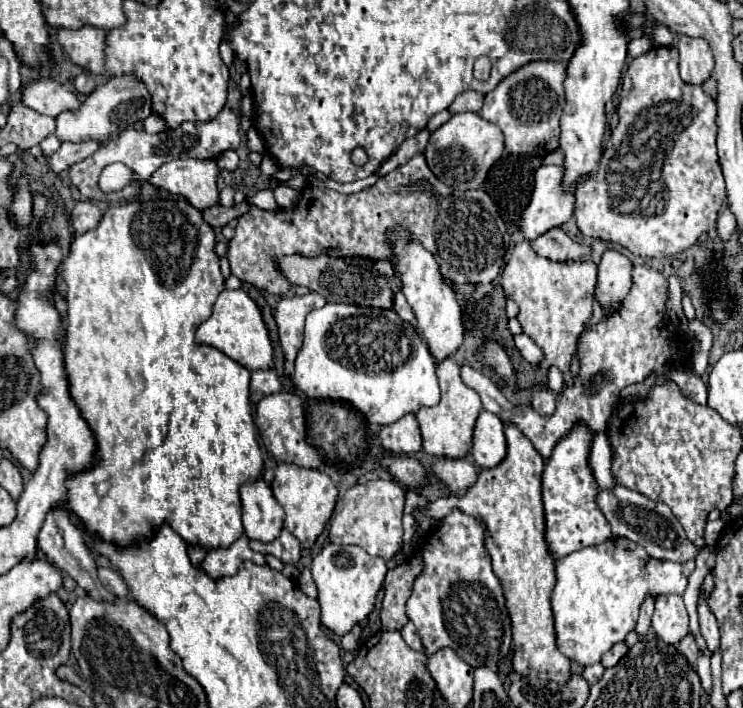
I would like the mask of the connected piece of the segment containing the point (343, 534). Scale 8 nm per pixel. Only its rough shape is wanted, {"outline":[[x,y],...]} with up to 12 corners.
{"outline":[[388,479],[350,487],[330,541],[394,557],[404,495]]}

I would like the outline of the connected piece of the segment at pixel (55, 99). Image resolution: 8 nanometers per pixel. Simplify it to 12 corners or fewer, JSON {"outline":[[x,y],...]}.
{"outline":[[54,79],[34,81],[22,103],[50,117],[80,107]]}

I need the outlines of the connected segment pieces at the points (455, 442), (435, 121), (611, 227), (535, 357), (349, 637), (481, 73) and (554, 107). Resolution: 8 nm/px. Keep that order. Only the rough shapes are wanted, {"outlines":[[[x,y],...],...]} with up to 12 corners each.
{"outlines":[[[450,357],[436,365],[442,399],[416,413],[428,455],[472,449],[482,401]],[[446,109],[427,123],[431,133],[450,119],[451,113]],[[652,47],[622,79],[586,237],[664,259],[726,201],[716,103]],[[514,335],[514,345],[528,363],[538,365],[542,351],[528,335]],[[354,625],[340,641],[344,651],[354,651],[360,639],[360,625]],[[487,56],[478,57],[473,66],[477,80],[489,78],[491,64]],[[532,61],[484,97],[504,153],[558,147],[566,65]]]}

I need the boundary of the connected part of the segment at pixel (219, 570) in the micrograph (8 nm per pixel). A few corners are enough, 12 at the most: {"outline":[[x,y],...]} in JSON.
{"outline":[[242,535],[228,549],[208,551],[202,569],[212,579],[236,575],[254,551]]}

